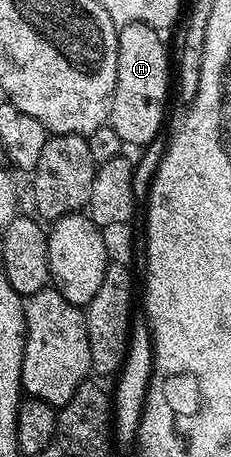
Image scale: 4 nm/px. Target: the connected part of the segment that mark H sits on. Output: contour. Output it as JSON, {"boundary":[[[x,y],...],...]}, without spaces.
{"boundary":[[[126,23],[118,31],[118,81],[112,94],[108,123],[129,148],[144,147],[156,139],[168,103],[170,47],[159,30],[145,23]]]}

